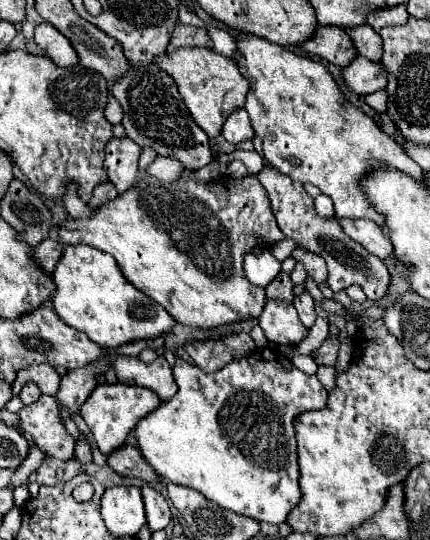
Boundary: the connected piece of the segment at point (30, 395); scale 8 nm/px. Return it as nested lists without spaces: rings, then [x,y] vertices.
[[[27,382],[27,384],[21,388],[21,392],[19,392],[19,398],[23,400],[25,406],[27,406],[27,404],[33,404],[35,400],[39,400],[39,396],[41,396],[41,390],[39,390],[37,384],[33,384],[33,382]]]

